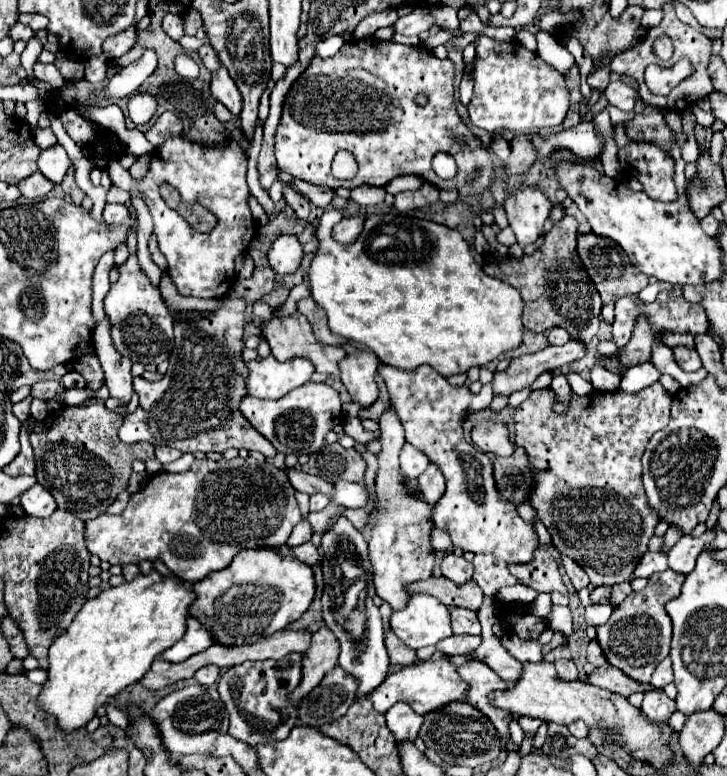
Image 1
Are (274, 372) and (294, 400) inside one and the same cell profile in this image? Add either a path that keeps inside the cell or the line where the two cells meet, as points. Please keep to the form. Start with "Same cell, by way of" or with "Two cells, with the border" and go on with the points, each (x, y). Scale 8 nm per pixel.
Two cells, with the border (248, 394), (259, 399), (277, 400), (287, 395), (289, 391), (298, 389), (305, 385), (305, 383), (310, 382)

